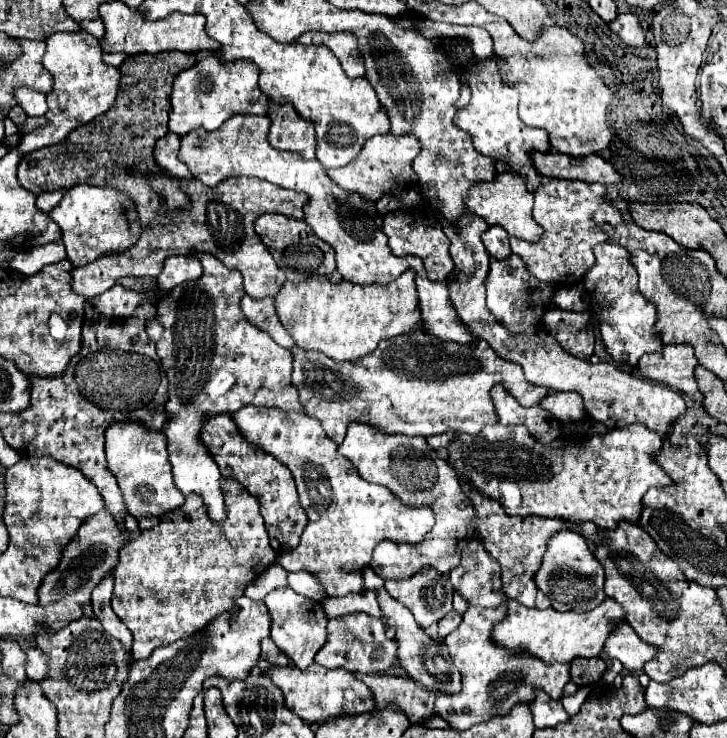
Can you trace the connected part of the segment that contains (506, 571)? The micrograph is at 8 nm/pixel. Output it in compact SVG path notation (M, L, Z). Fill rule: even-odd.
M464 475L458 477L466 497L470 499L476 515L480 517L478 537L484 543L488 555L492 555L502 567L504 595L532 607L536 603L536 593L538 593L534 575L540 569L540 559L546 551L546 543L556 531L572 529L572 523L564 523L564 519L540 519L536 515L530 515L526 519L506 515L506 511L500 507L500 503L496 503L496 499L488 499L486 495L480 495L480 491L468 491L468 483L464 483Z

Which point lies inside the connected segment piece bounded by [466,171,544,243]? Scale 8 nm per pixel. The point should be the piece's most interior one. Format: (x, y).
(506, 202)

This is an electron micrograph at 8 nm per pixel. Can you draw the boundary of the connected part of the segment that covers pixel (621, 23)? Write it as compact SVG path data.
M632 11L620 13L620 15L612 21L610 29L612 29L614 33L618 33L618 35L622 37L622 41L624 41L626 45L630 45L630 47L642 47L644 41L646 41L646 35L644 35L644 29L642 29L642 25L640 25L640 19L638 19L638 15L632 13Z

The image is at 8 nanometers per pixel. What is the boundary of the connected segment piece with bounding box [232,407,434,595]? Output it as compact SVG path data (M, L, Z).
M256 407L240 409L232 419L236 419L236 425L248 441L272 453L292 471L300 505L308 515L300 545L280 553L276 563L286 571L302 569L312 573L328 595L348 595L364 589L360 571L370 565L372 549L380 541L388 539L394 543L418 545L434 527L434 513L430 507L408 507L386 487L364 481L356 467L336 451L338 445L324 435L318 419L306 413L284 413L276 409L258 411Z

